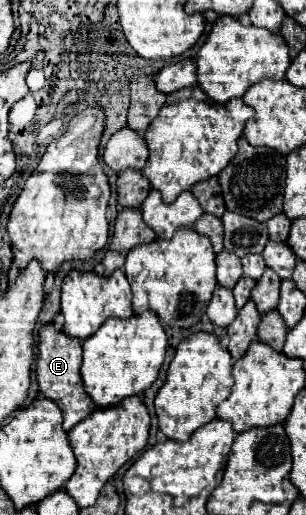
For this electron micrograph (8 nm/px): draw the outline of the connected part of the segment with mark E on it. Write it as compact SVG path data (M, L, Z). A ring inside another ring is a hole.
M52 322L44 324L38 334L38 358L36 358L36 378L40 384L40 392L46 398L52 398L60 404L64 414L64 430L70 430L74 424L84 420L96 404L86 396L80 380L80 364L82 364L82 342L66 336L62 330L56 330Z

